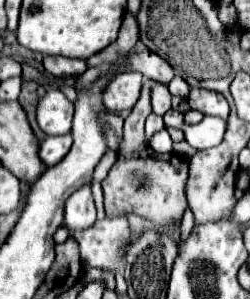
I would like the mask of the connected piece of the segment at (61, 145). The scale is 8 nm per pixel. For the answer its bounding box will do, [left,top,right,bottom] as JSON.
[39,134,73,166]

